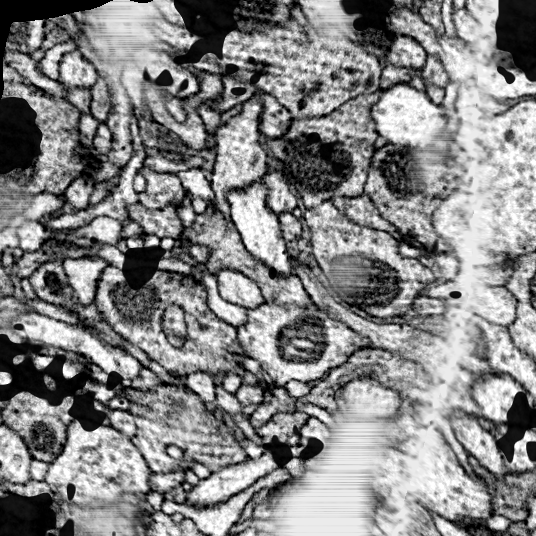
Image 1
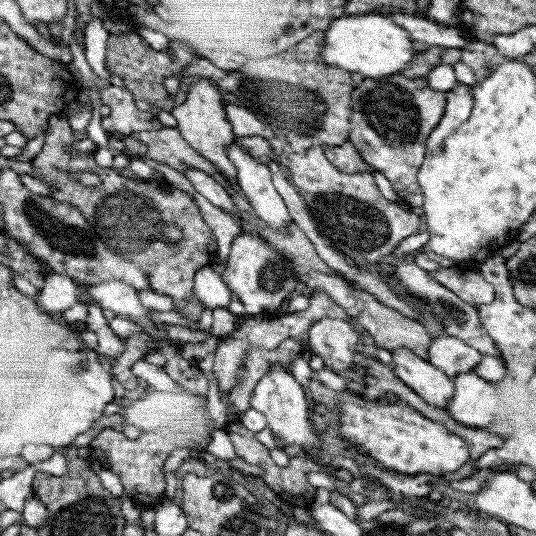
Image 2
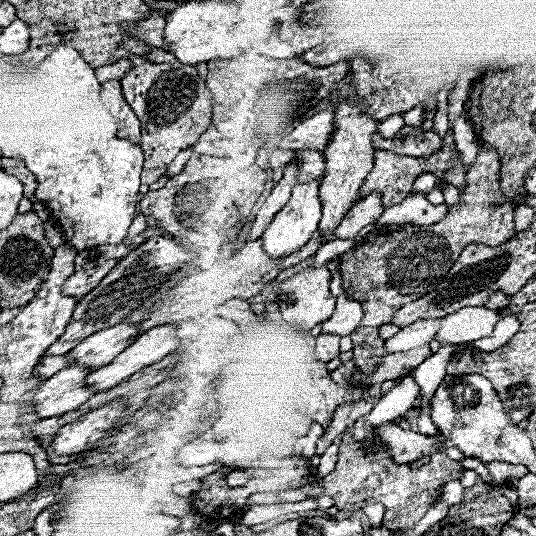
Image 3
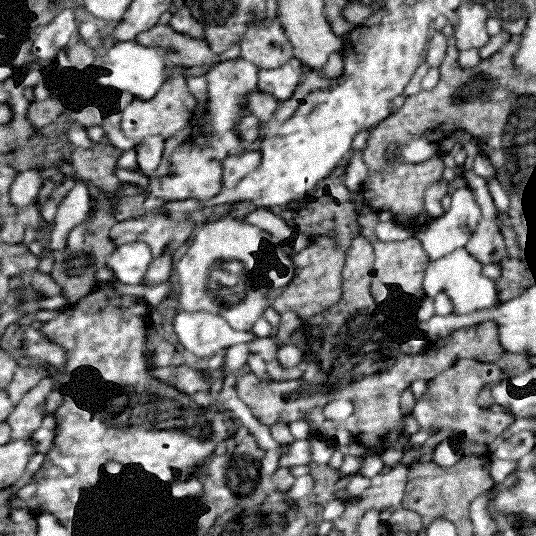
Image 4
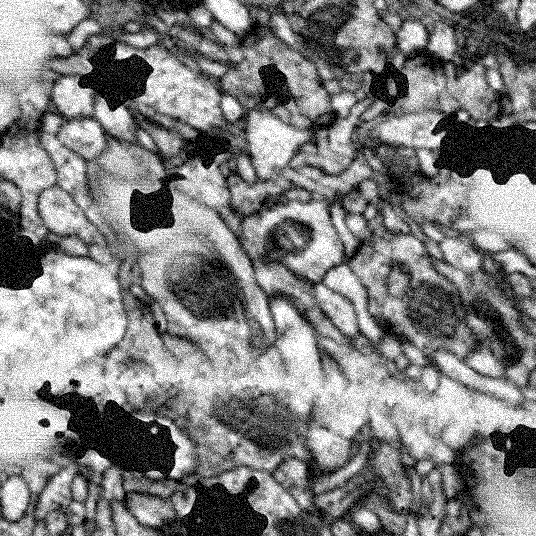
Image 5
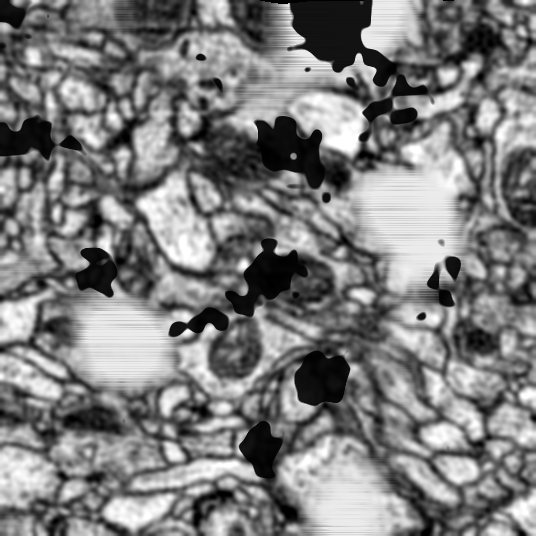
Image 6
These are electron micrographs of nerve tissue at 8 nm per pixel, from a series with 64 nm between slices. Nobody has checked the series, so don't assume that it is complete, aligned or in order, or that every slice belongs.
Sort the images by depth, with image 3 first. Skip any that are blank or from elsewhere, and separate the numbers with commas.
3, 2, 5, 1, 6, 4

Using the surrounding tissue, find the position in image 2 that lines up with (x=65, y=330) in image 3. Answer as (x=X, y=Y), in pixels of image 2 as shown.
(x=479, y=328)

